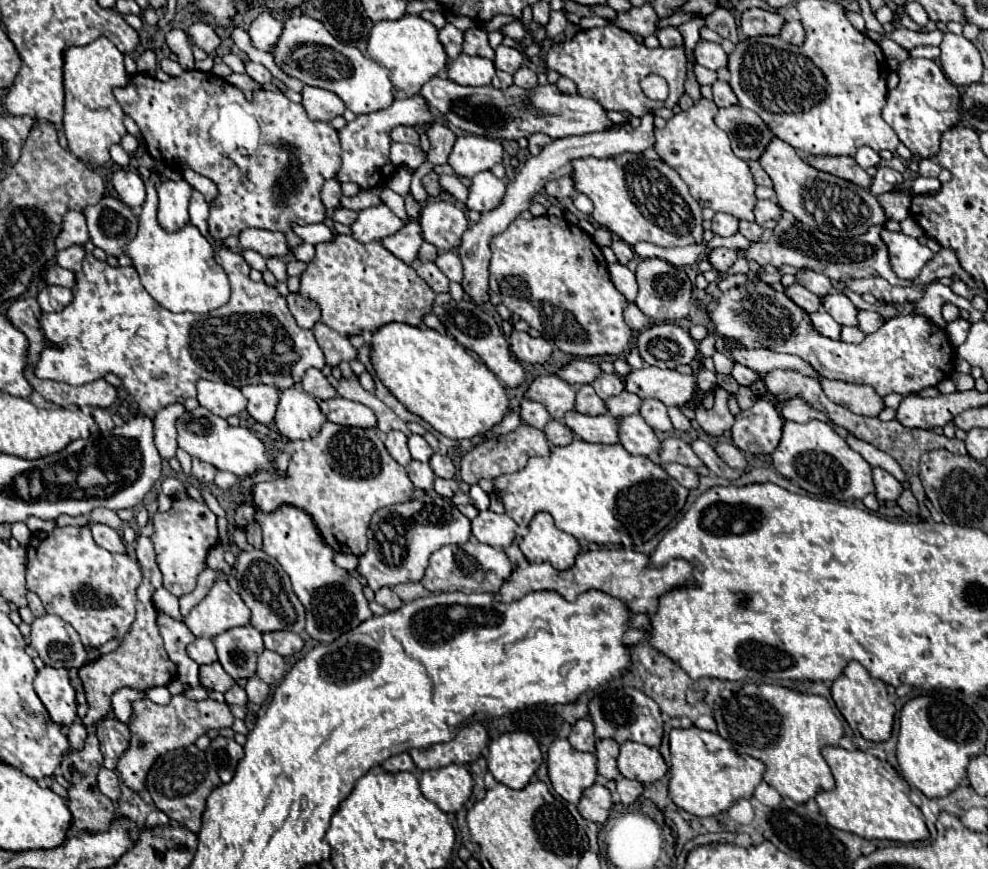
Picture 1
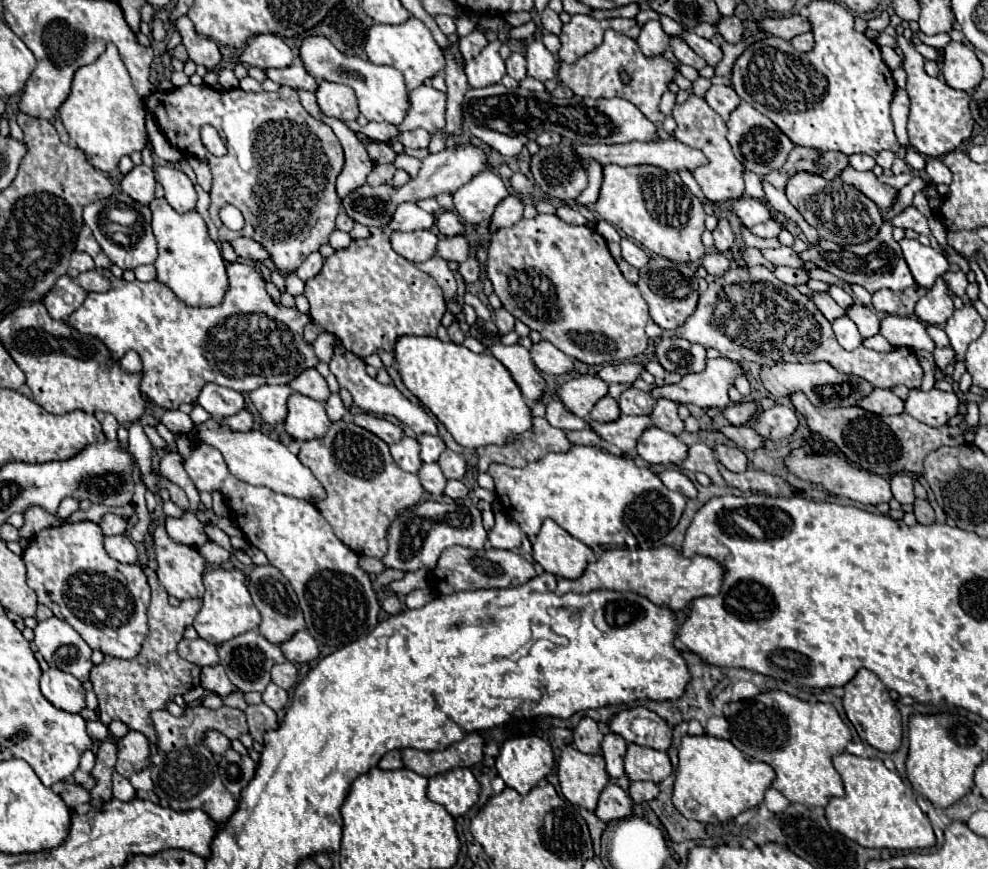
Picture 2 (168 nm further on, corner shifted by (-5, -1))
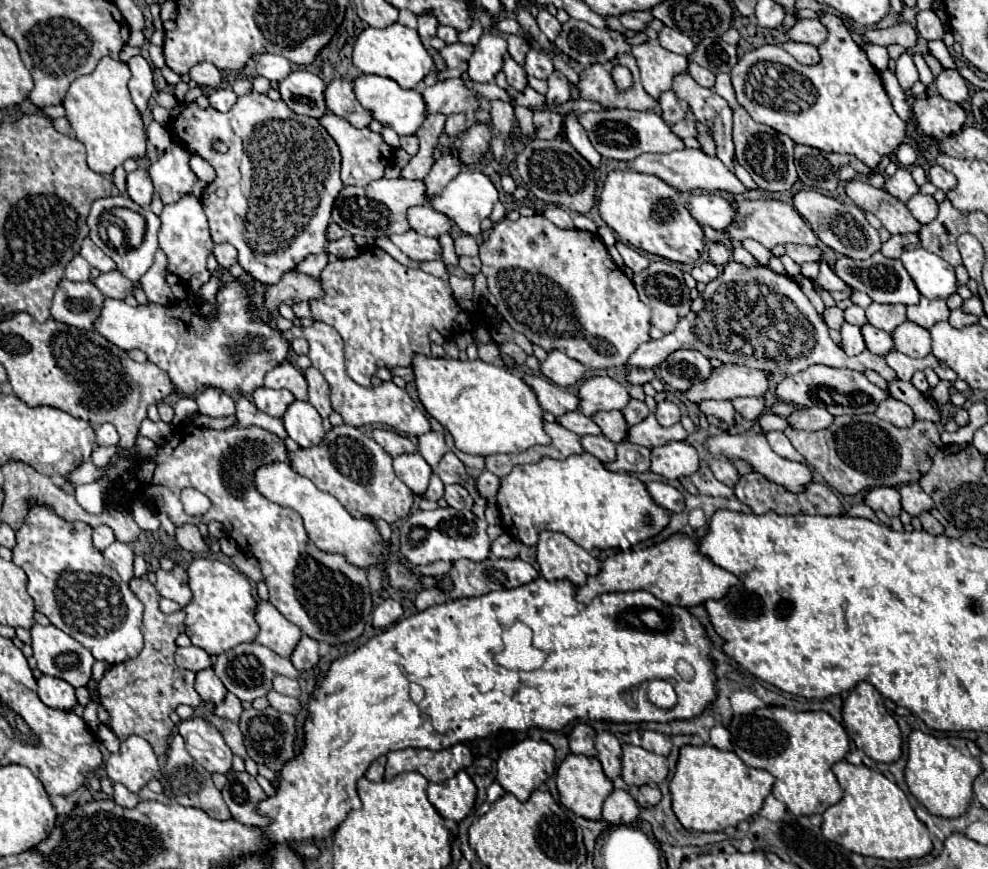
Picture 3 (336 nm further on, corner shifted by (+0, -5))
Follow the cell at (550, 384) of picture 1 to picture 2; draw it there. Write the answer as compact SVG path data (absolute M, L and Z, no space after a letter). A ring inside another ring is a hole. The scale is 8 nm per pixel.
M585 374L585 376L571 378L563 386L559 386L557 396L565 404L565 408L569 408L569 412L573 412L575 416L581 416L585 420L589 416L591 408L595 406L595 402L599 398L607 396L607 384L603 380L599 380L597 376Z

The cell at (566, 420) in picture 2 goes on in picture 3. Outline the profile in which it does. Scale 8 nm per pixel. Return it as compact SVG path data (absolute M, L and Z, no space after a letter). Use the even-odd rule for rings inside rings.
M568 412L568 414L558 418L558 424L562 424L564 428L568 428L568 430L580 434L580 436L584 436L584 434L596 434L598 436L598 434L602 434L600 428L596 426L596 422L592 418L586 418L582 412Z

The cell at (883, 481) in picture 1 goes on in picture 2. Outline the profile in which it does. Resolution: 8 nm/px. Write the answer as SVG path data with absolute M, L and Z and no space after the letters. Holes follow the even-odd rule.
M895 474L895 476L891 476L889 484L891 484L893 498L899 504L913 504L915 494L913 494L913 478L911 478L911 474Z

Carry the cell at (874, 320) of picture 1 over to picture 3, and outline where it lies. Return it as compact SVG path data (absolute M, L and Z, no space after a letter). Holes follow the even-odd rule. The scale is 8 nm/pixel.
M912 322L900 324L900 326L892 332L892 338L894 338L896 350L904 352L906 356L922 358L922 356L928 356L928 354L930 354L932 336L930 336L928 330L924 330L924 328L918 326L918 324L912 324Z

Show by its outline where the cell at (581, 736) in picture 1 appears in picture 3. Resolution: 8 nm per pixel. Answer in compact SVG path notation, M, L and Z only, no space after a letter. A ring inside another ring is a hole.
M580 722L572 728L572 732L568 734L570 740L570 750L572 754L582 754L582 756L596 756L596 748L594 748L594 740L596 740L596 732L592 726Z

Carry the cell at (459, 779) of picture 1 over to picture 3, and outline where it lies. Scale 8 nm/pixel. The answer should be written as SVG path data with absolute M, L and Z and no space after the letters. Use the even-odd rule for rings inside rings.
M460 770L454 778L446 782L430 784L428 800L440 812L440 816L460 822L462 818L468 816L468 812L474 806L476 786L472 778L464 770Z

